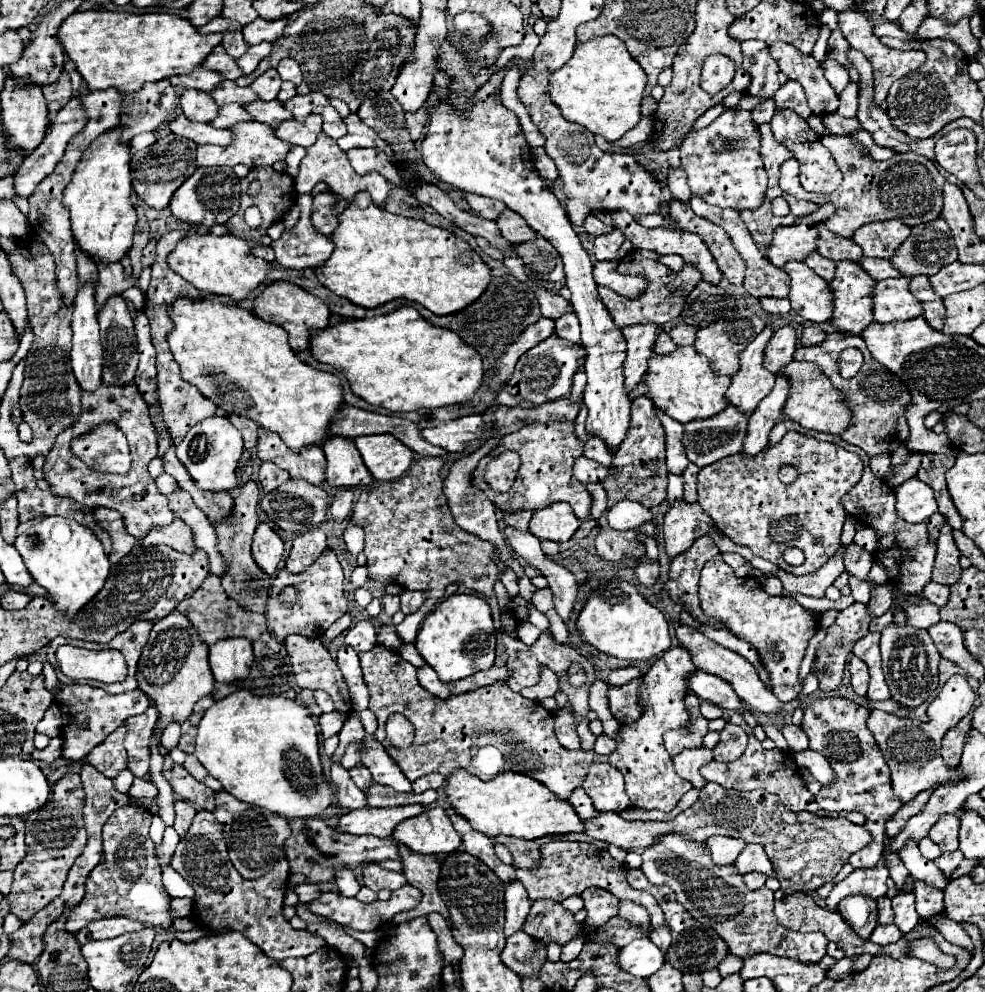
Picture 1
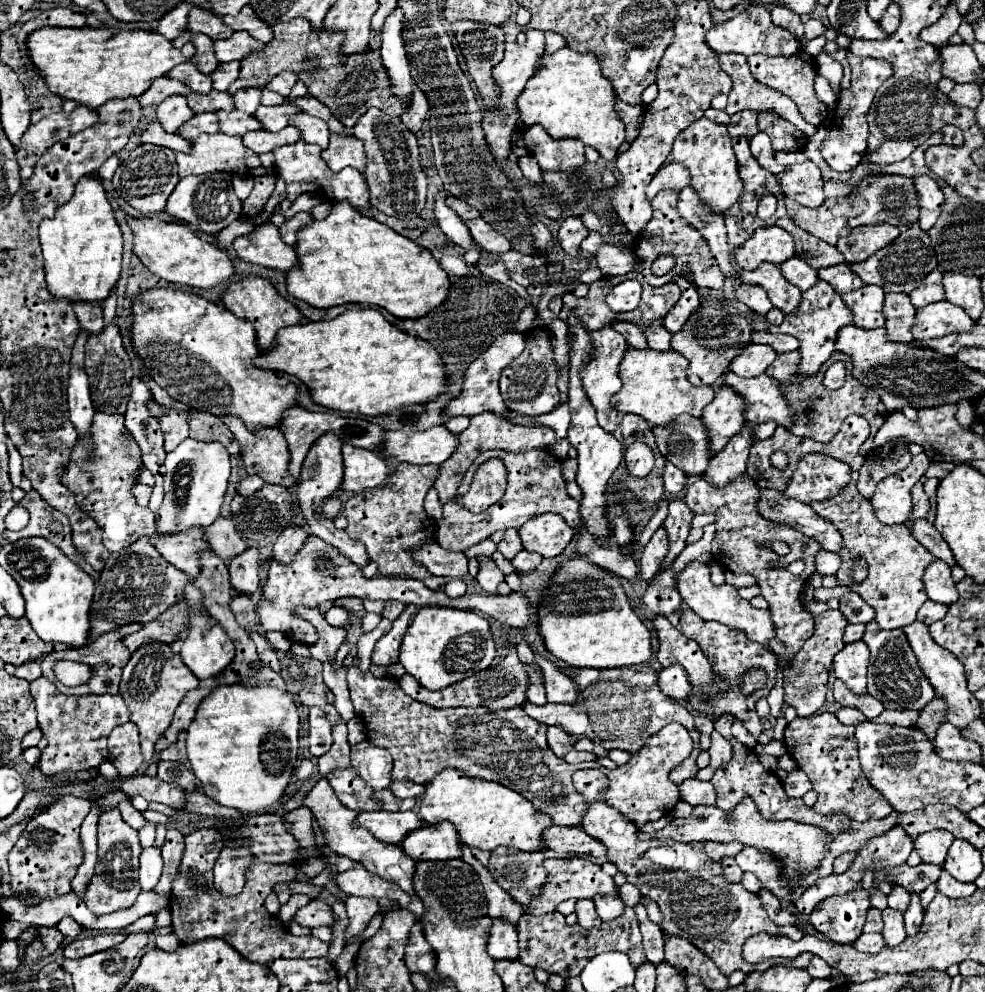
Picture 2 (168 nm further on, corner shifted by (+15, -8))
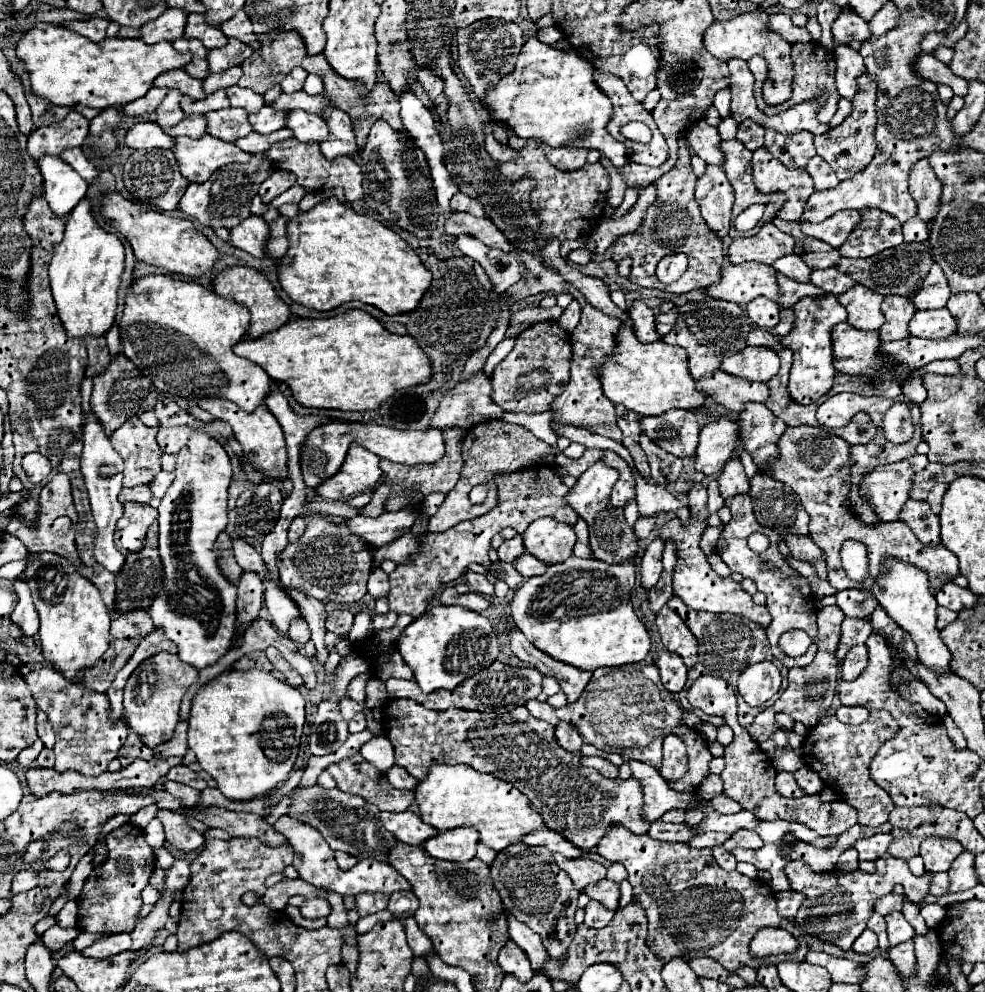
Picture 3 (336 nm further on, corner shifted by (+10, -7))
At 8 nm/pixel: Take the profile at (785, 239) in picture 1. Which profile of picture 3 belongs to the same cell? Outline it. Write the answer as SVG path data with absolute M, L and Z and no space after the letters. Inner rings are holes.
M763 223L757 235L733 239L729 245L729 261L745 263L759 261L763 265L771 265L785 253L793 253L795 239L783 231L779 231L773 223Z

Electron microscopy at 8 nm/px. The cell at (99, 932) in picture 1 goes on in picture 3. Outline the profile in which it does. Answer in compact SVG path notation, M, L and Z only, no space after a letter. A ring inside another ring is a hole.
M121 933L121 935L101 937L99 941L95 941L93 945L89 945L81 953L85 957L93 957L93 959L107 959L107 957L119 955L119 953L129 951L129 949L131 949L131 937L127 933Z

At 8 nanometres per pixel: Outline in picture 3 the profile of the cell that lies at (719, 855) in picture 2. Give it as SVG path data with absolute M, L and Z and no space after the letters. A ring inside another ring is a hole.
M739 829L737 833L733 833L733 837L723 845L727 851L733 851L735 847L743 847L743 849L759 849L763 845L761 837L755 831L747 831L747 829Z

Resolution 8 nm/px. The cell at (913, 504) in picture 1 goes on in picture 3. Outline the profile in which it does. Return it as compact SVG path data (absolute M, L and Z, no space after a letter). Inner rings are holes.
M915 453L905 461L875 467L859 483L861 497L881 521L897 521L903 503L909 499L911 477L925 469L927 463L927 455Z

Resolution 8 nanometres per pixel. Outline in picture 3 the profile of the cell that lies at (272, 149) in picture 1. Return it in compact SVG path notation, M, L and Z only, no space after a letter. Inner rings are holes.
M209 133L199 139L175 137L175 145L171 151L179 163L181 175L189 183L203 183L221 165L245 163L251 157L249 153L237 149L235 143L221 141L217 137L211 137Z

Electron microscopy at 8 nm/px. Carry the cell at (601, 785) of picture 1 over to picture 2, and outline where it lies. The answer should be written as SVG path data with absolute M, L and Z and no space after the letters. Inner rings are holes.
M597 769L576 770L572 782L588 804L586 814L582 818L582 828L608 846L608 860L614 862L618 870L626 874L630 884L638 886L644 896L654 898L658 902L664 914L664 932L688 938L706 956L710 956L718 970L726 976L730 976L734 970L754 972L766 970L776 964L784 964L790 968L806 968L810 964L810 952L804 952L796 958L770 958L754 966L748 964L742 958L742 946L750 936L756 936L760 932L770 936L800 934L800 930L796 926L776 926L764 912L758 894L748 892L742 884L730 884L722 874L722 866L706 858L702 842L682 844L674 840L638 840L636 826L626 826L626 818L606 804L604 794L608 790L608 778L604 772Z

